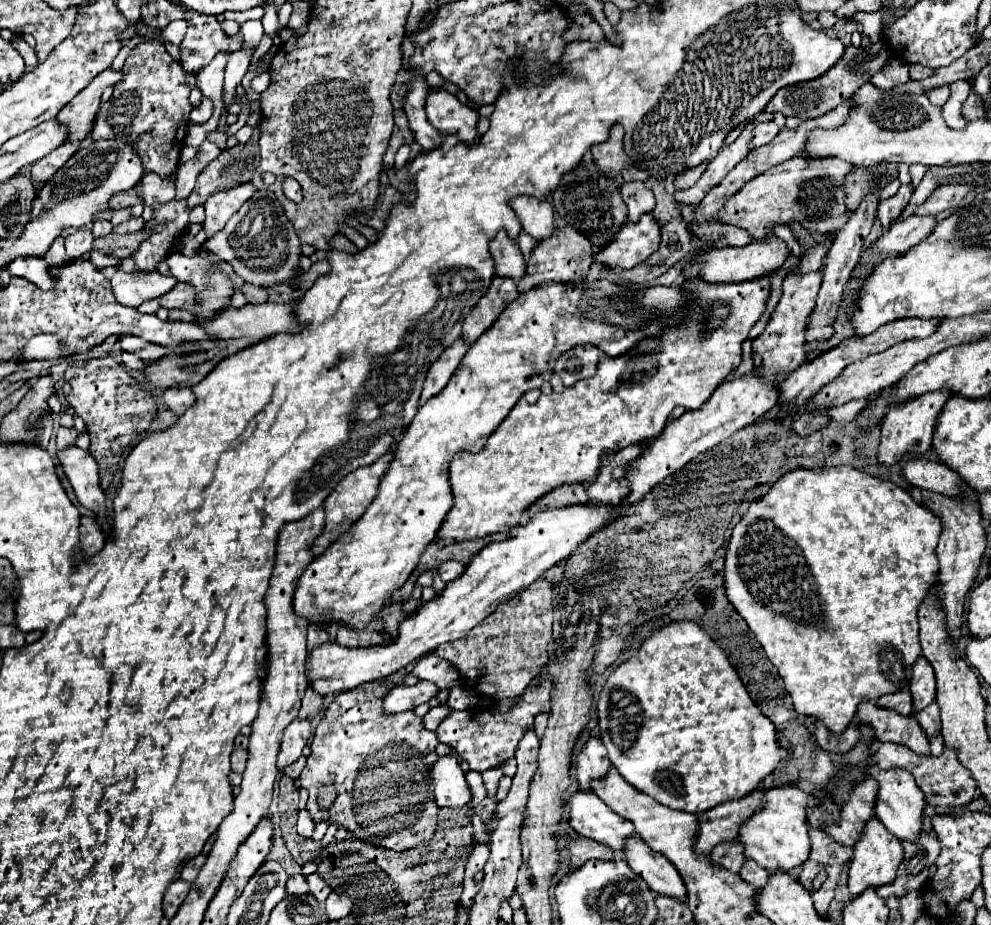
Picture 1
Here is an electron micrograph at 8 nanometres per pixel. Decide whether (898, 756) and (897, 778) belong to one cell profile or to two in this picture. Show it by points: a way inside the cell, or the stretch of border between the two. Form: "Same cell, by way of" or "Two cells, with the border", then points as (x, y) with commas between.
Two cells, with the border (867, 763), (876, 764), (885, 770), (901, 767), (906, 769), (906, 771), (910, 771), (918, 787), (924, 792), (927, 803)

